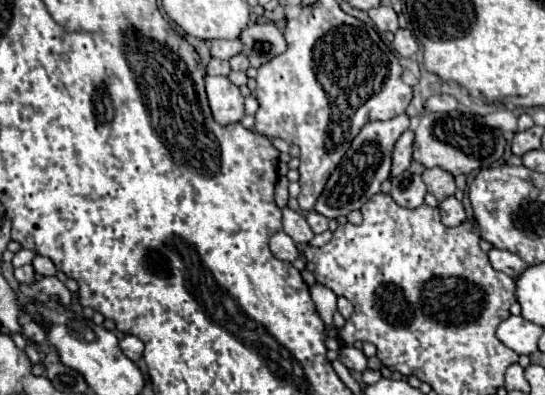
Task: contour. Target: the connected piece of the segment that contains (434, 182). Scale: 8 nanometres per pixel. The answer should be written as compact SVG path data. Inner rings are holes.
M440 167L426 169L426 171L422 173L422 179L424 179L424 183L426 183L428 191L430 191L430 193L434 193L434 197L438 199L438 203L440 203L440 201L444 201L446 197L452 197L452 195L456 193L454 177L452 177L448 171L440 169Z

